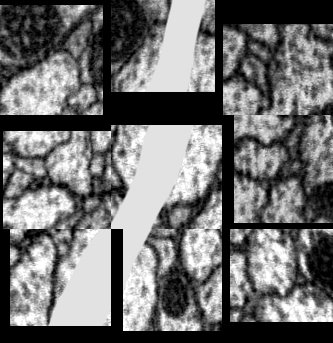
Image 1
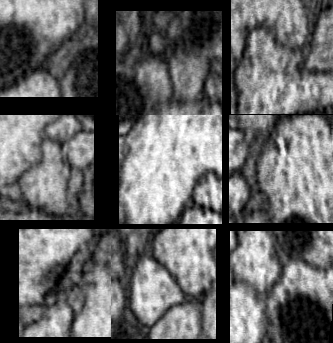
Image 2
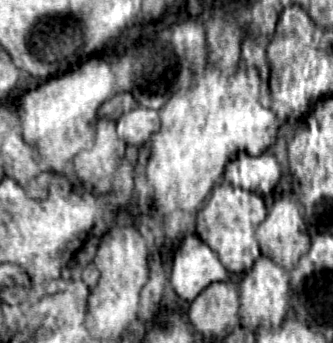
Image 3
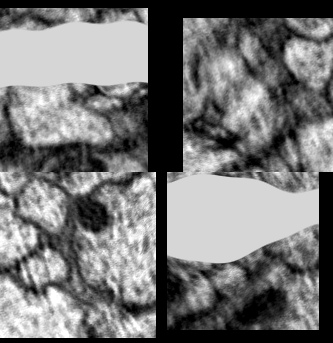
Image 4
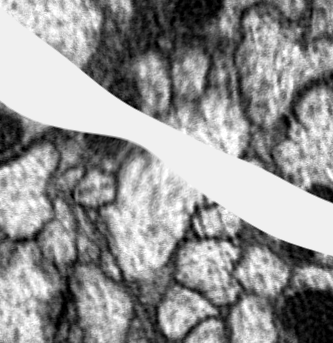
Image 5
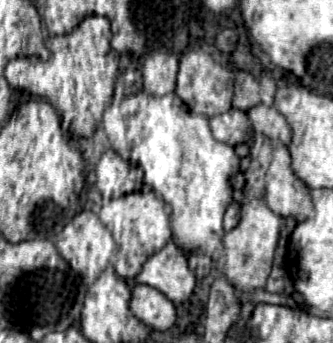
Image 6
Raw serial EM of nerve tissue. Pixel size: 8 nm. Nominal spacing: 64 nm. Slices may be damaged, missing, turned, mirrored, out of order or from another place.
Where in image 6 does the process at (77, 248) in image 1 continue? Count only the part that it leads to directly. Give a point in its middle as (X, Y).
(248, 250)

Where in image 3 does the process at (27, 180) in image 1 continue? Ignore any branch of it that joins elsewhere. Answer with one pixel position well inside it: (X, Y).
(39, 189)

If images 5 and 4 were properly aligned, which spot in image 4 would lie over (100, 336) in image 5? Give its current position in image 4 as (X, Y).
(232, 97)

